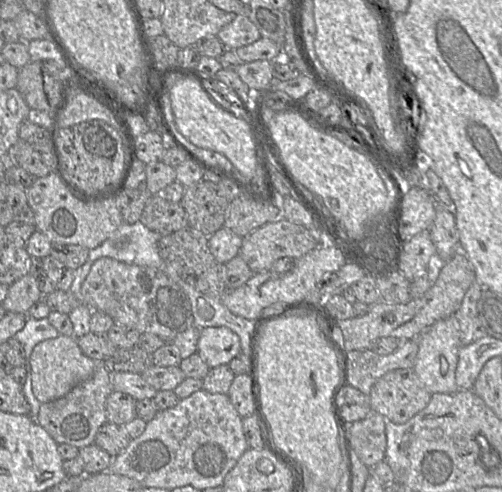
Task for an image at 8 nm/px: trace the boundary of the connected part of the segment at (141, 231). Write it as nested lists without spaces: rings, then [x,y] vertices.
[[[140,221],[132,224],[123,222],[103,243],[89,250],[86,262],[74,270],[69,292],[80,295],[81,285],[92,264],[101,257],[164,271],[164,262],[158,251],[160,237],[161,234],[148,229]]]

